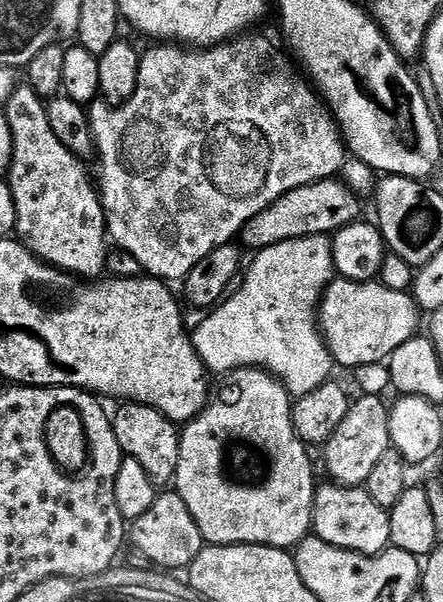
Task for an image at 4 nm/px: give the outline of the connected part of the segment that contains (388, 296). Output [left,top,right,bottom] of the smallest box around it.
[322,277,422,367]

